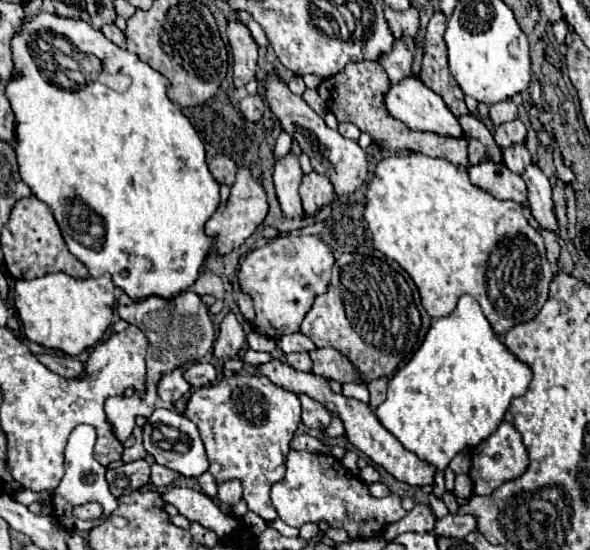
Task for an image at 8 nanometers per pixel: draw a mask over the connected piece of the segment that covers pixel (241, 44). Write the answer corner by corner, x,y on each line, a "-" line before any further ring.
238,19
228,23
228,41
234,55
234,87
244,87
256,79
258,71
258,45
248,27

